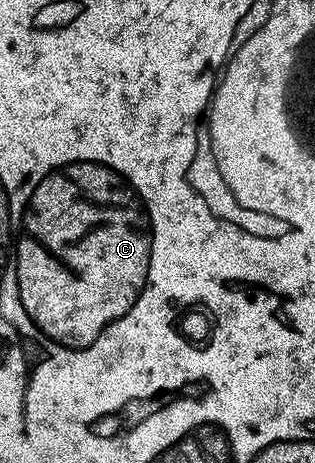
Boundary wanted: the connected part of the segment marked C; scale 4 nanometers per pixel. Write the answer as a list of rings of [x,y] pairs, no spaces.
[[[75,161],[47,173],[37,183],[24,210],[23,224],[32,237],[16,238],[16,282],[29,322],[37,325],[47,340],[57,341],[69,349],[92,345],[111,321],[134,307],[148,278],[152,234],[140,198],[132,186],[107,165]]]

